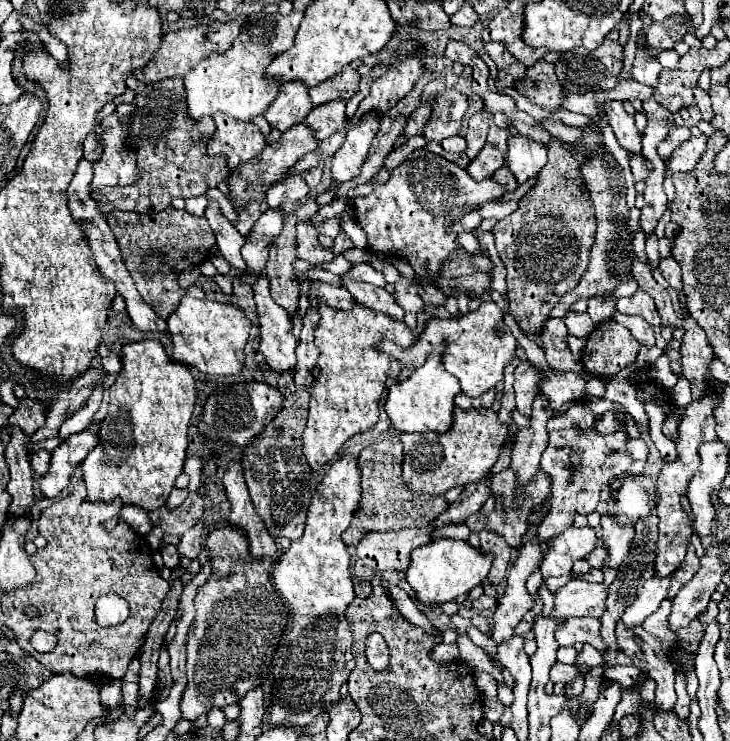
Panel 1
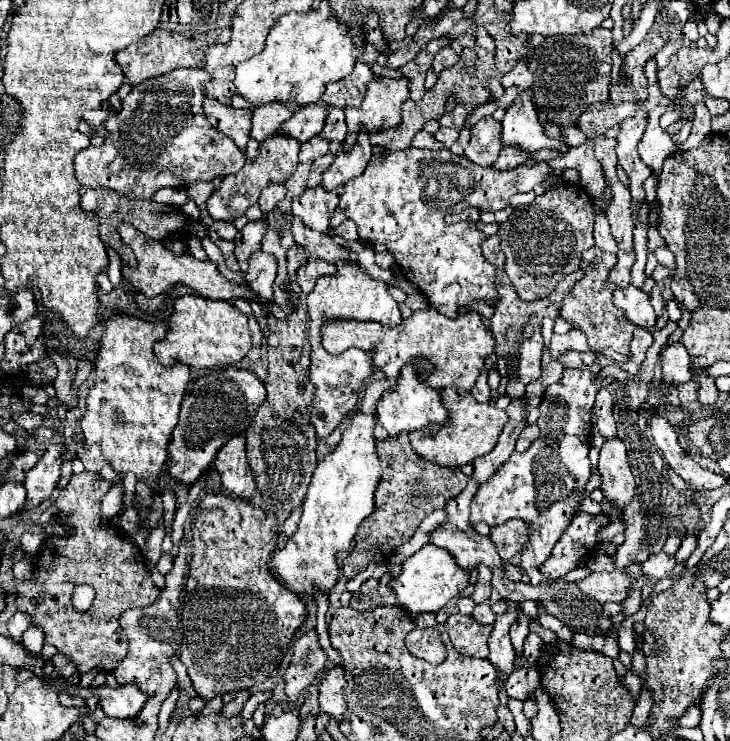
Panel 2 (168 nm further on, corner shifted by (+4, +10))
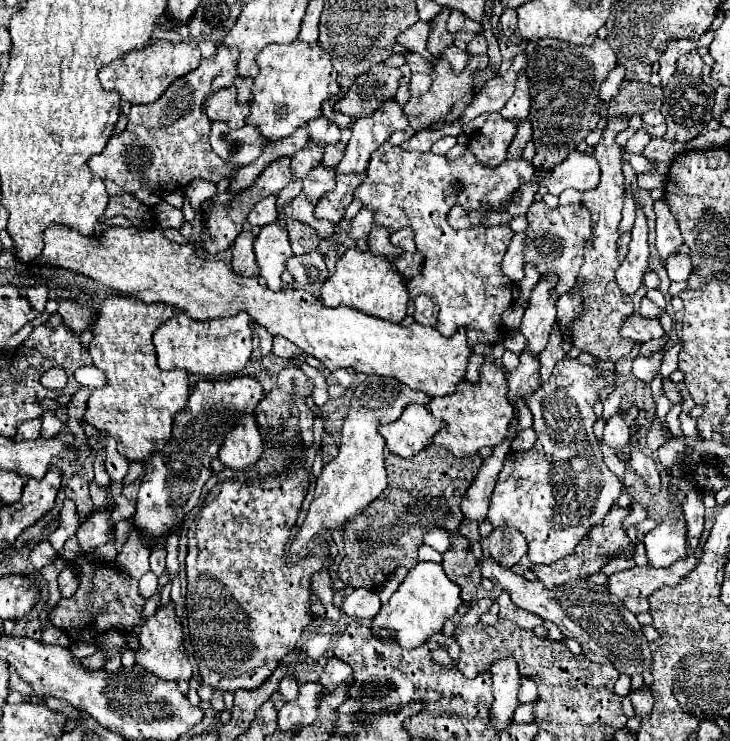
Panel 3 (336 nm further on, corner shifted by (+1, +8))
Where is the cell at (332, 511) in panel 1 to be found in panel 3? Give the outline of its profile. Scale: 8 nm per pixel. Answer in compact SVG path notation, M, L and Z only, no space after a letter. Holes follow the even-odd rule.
M367 375L361 383L355 385L355 391L349 403L349 413L341 429L339 455L323 467L321 475L315 481L313 501L291 545L293 557L297 557L305 549L305 545L323 529L335 529L335 527L341 529L349 517L355 517L359 511L363 511L363 507L367 507L367 503L371 503L375 497L383 493L383 489L387 487L387 475L383 467L385 443L377 427L385 423L393 423L393 419L399 419L399 415L403 413L407 405L411 403L427 405L429 401L431 401L429 395L421 391L413 391L411 387L395 379L387 379L379 375Z

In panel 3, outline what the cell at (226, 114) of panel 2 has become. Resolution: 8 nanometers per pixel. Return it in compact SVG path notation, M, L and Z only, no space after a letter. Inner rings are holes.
M231 85L205 99L205 113L211 121L225 121L229 127L243 127L249 115L249 105L237 101L237 89Z

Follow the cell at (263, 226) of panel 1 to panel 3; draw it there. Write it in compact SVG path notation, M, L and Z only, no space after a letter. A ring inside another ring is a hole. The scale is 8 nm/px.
M241 233L233 245L233 271L241 277L257 277L259 267L253 253L255 237L251 233Z

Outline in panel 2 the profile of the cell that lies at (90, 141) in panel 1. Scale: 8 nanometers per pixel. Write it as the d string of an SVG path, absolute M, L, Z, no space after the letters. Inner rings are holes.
M174 69L134 85L120 113L104 121L110 133L104 145L90 145L74 157L78 183L86 189L112 189L130 199L152 199L162 187L186 189L196 181L238 173L246 159L234 141L214 129L204 115L202 79L208 79L202 69Z

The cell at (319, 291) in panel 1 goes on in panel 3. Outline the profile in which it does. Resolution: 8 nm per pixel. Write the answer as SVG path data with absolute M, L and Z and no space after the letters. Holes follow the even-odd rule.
M311 251L299 257L291 257L285 263L287 271L293 275L295 283L299 285L313 285L313 283L323 283L329 277L325 259L319 251Z

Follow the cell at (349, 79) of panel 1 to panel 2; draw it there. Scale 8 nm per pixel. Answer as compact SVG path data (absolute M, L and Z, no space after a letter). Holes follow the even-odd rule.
M356 63L354 71L348 77L326 85L326 91L320 99L334 107L360 105L366 93L366 83L372 79L374 79L374 73L370 71L370 67L366 63Z

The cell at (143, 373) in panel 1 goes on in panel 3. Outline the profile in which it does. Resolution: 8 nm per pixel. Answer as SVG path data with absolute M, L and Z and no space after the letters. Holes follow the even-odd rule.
M107 297L97 313L97 319L93 321L93 339L89 343L89 355L93 357L93 365L99 367L107 383L101 389L95 389L89 395L87 411L83 419L99 429L107 431L111 437L117 439L117 451L127 457L129 461L147 461L155 449L161 447L171 437L173 427L173 415L185 407L189 397L189 383L187 383L187 371L159 371L155 353L153 353L153 331L169 321L173 317L173 307L167 303L143 303L135 297Z

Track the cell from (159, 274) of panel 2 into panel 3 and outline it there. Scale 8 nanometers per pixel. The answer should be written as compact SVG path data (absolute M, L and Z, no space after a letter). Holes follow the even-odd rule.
M49 225L44 232L44 258L48 265L63 267L75 273L81 273L85 277L91 277L105 287L111 287L117 293L125 293L131 297L137 297L145 303L171 303L173 307L181 309L195 321L205 319L219 319L219 317L231 317L237 315L237 311L245 311L251 315L255 323L265 327L271 337L285 337L287 341L295 343L299 349L303 349L309 357L315 357L321 361L321 365L329 371L337 369L355 369L355 373L367 373L367 375L383 375L393 377L407 387L415 391L423 391L431 397L435 395L447 395L455 391L455 385L465 377L467 359L471 355L471 349L467 347L467 331L459 329L455 335L445 337L435 327L411 323L409 327L383 321L371 315L365 315L363 311L351 309L347 305L339 305L335 309L325 307L317 297L303 289L285 287L281 291L271 291L263 277L239 277L235 275L223 261L207 261L195 255L193 245L177 245L169 241L161 229L141 231L137 227L107 227L101 233L95 233L95 237L85 237L77 229L67 225Z

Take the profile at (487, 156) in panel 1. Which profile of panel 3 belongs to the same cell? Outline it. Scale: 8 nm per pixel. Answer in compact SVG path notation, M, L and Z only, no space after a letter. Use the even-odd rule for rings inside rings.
M491 113L485 125L471 137L467 151L471 151L483 165L497 167L505 161L507 147L515 135L515 127L515 119L505 119L501 113Z

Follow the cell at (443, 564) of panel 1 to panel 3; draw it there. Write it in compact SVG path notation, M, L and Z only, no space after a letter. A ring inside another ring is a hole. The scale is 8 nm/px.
M417 563L409 569L405 581L393 593L387 605L371 621L371 631L381 639L395 639L403 649L415 649L423 645L431 635L439 633L447 619L457 613L461 605L459 587L447 579L443 567L439 563Z

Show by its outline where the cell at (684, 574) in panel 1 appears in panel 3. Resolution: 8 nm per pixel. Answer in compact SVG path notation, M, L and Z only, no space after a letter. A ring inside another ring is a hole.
M691 491L685 501L681 503L685 519L687 519L687 529L689 529L689 547L697 549L699 539L703 533L703 515L705 515L705 505L701 501L699 491Z

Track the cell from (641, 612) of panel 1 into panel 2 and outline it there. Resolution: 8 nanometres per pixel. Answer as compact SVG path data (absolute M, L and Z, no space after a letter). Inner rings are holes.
M654 553L652 557L648 557L648 561L644 561L642 571L648 579L662 579L672 575L672 569L676 565L676 559L666 555L666 553Z

